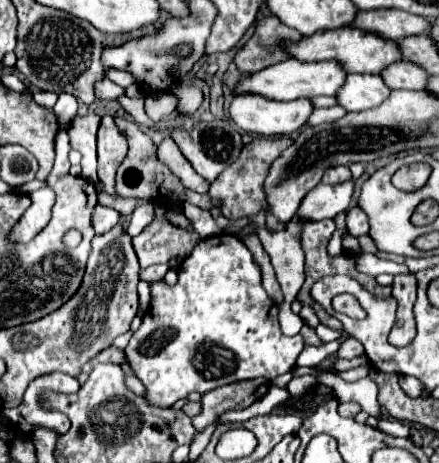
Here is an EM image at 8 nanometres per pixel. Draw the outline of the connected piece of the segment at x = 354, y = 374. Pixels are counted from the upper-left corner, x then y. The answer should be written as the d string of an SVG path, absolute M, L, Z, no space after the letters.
M361 366L349 371L339 372L336 370L336 372L338 372L338 374L336 375L340 376L340 378L342 378L343 380L346 380L347 382L354 382L367 377L369 368Z

